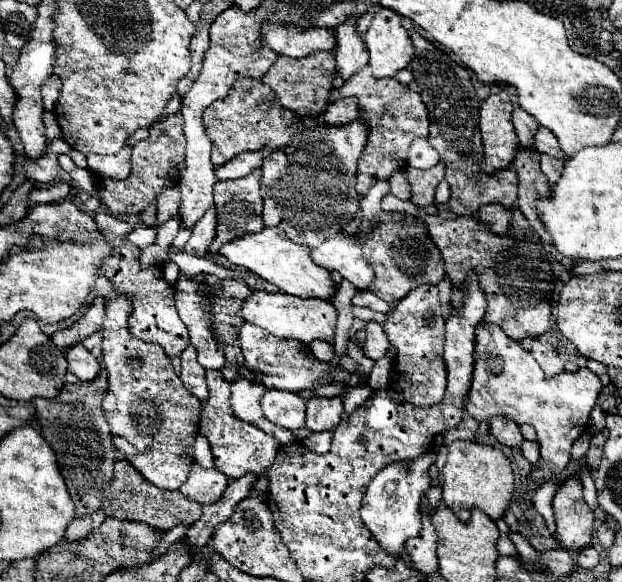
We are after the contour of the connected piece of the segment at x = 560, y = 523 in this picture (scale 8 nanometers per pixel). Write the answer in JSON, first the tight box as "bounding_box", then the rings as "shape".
{"bounding_box":[552,479,594,551],"shape":[[[568,479],[558,487],[552,507],[556,541],[562,549],[580,551],[594,545],[594,511],[584,503],[582,483],[578,479]]]}

